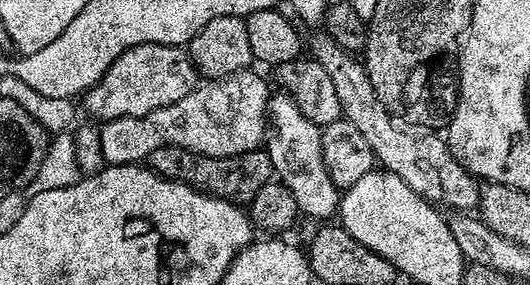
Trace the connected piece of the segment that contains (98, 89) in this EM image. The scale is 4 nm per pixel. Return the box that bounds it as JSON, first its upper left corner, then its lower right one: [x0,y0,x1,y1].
[86,42,201,122]

